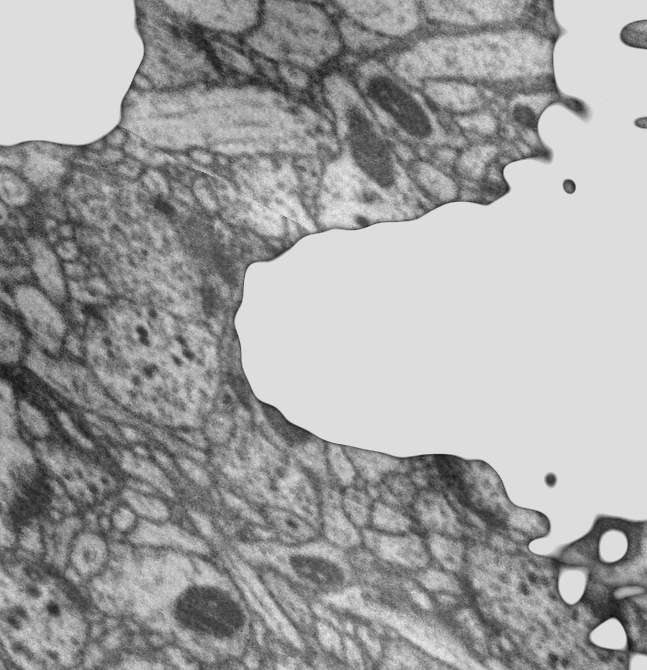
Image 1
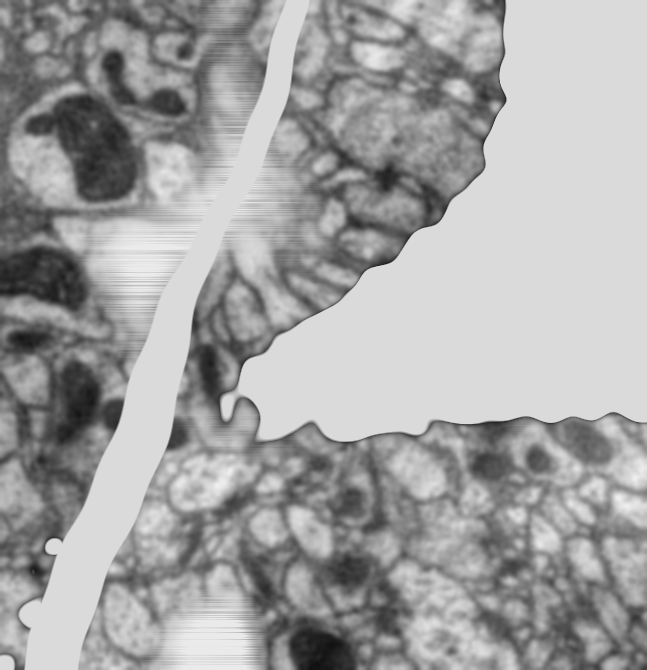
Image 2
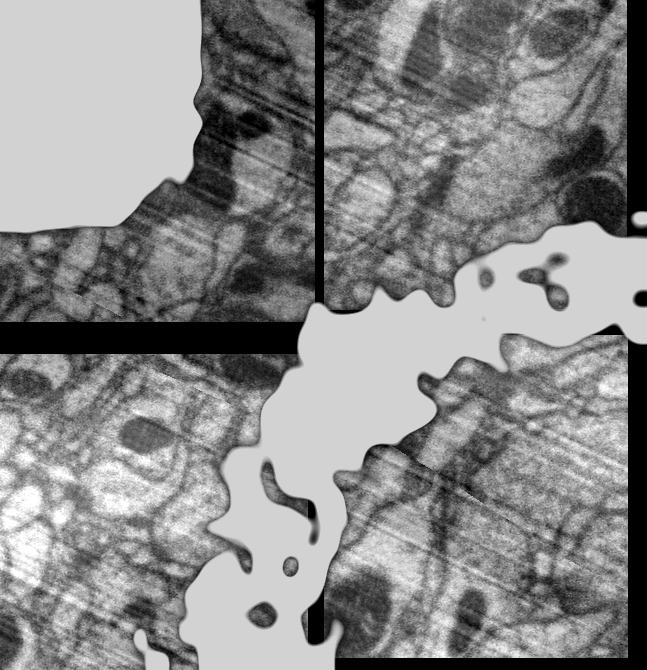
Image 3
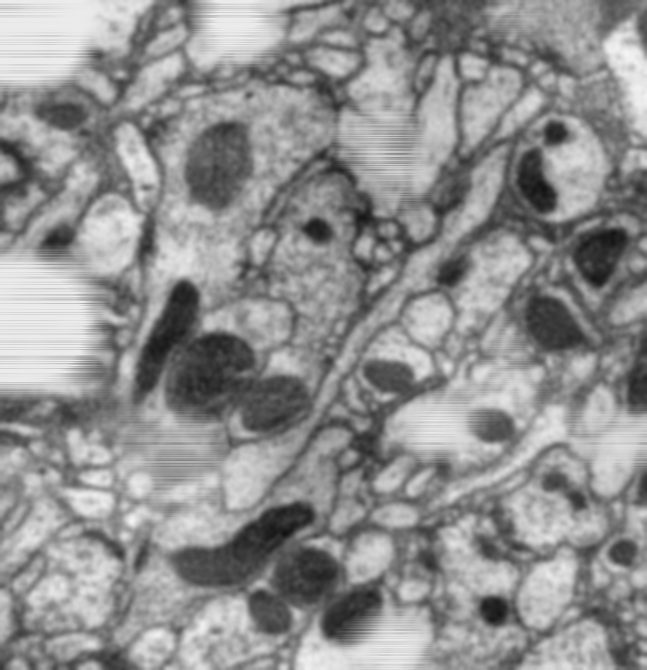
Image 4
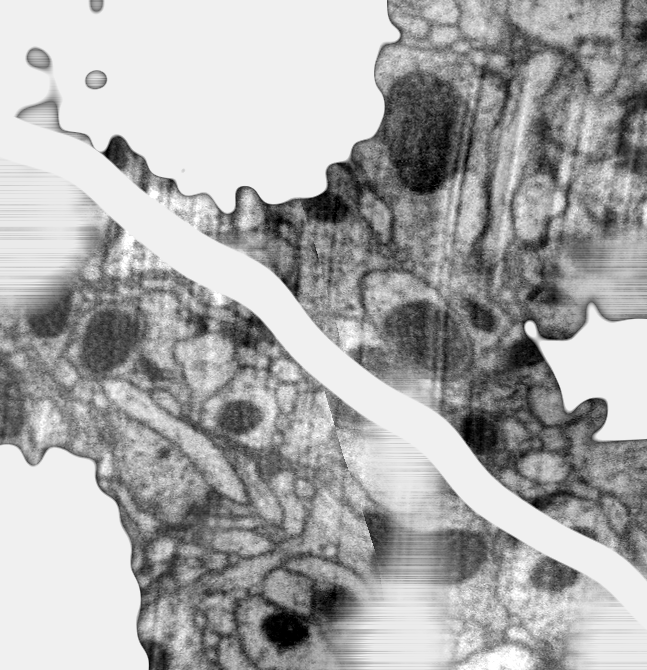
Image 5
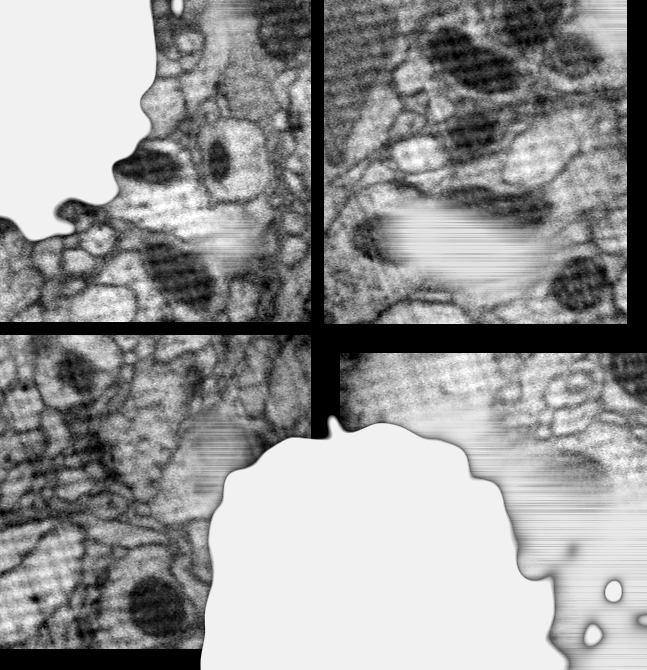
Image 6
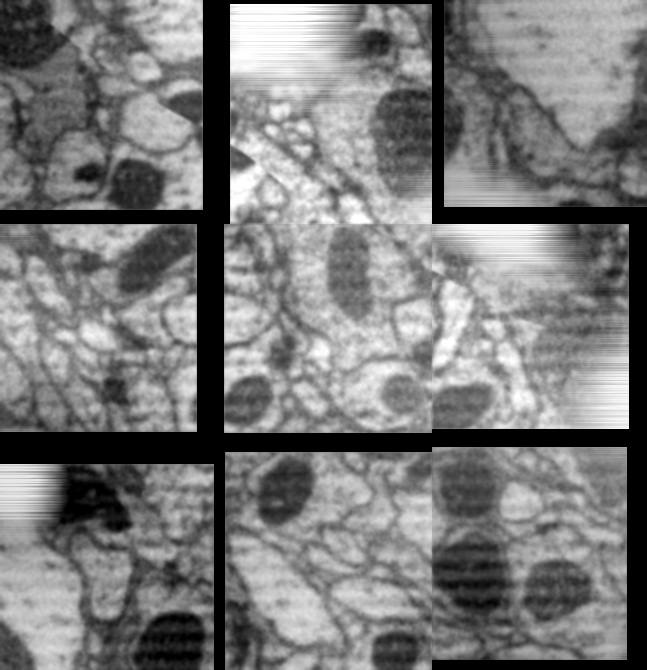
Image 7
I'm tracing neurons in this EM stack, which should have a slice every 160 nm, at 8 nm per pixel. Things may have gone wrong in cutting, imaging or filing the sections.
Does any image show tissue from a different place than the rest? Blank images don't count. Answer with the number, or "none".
1

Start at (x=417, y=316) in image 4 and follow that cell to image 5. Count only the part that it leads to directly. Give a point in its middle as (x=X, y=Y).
(x=208, y=362)

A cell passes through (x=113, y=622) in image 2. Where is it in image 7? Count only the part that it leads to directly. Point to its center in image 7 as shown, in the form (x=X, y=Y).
(x=108, y=572)

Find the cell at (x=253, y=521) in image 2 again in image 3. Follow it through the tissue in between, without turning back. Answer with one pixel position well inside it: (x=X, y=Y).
(x=28, y=548)

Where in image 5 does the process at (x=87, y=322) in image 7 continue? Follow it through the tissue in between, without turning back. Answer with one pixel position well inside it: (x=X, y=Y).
(x=210, y=460)

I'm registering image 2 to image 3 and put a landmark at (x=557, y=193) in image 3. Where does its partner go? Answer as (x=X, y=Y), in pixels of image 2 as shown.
(x=390, y=565)

